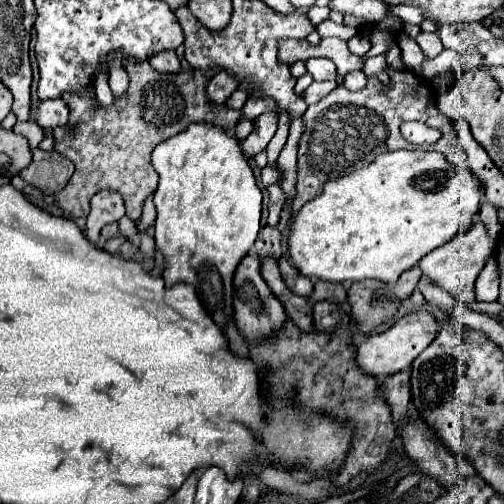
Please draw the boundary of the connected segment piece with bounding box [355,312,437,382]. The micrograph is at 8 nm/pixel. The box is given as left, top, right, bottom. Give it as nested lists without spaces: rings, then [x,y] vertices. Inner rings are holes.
[[[411,312],[397,320],[389,330],[383,334],[373,334],[365,338],[361,344],[357,344],[355,360],[359,364],[361,372],[369,372],[369,376],[377,376],[377,380],[385,380],[387,376],[393,376],[395,372],[401,372],[411,366],[411,362],[433,342],[437,332],[437,320],[429,312]]]

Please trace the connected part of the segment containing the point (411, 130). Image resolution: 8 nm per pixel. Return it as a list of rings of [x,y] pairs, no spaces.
[[[416,121],[402,124],[401,134],[411,144],[433,144],[443,136],[437,128],[416,127]]]

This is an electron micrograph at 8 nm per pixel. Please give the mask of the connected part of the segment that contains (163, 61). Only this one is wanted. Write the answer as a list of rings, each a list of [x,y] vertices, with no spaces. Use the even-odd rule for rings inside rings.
[[[159,52],[157,56],[153,56],[151,60],[149,60],[149,64],[155,68],[155,70],[159,70],[159,72],[163,72],[163,74],[179,74],[181,72],[181,64],[179,64],[179,58],[175,56],[175,52]]]

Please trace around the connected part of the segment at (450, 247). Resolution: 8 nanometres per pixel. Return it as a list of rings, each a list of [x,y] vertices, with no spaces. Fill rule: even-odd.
[[[475,218],[475,224],[473,224],[471,230],[457,234],[451,242],[447,242],[447,244],[439,246],[437,250],[429,252],[419,262],[419,268],[421,268],[423,276],[429,282],[441,286],[445,292],[449,292],[459,302],[469,304],[469,302],[475,302],[475,278],[481,272],[481,268],[485,266],[487,258],[491,256],[493,246],[495,246],[495,240],[489,238],[489,234],[487,234],[485,226],[481,224],[481,220]]]

